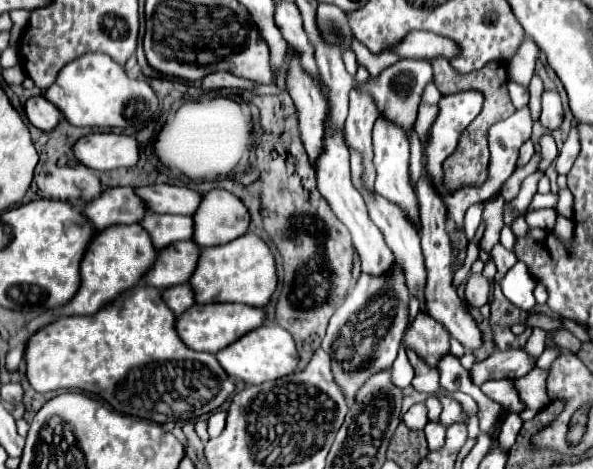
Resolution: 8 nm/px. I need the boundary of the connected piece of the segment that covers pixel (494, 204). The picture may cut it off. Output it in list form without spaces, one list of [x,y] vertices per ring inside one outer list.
[[[495,194],[485,202],[485,212],[483,212],[485,232],[479,242],[485,252],[489,252],[499,242],[499,234],[505,226],[503,224],[503,208],[505,208],[505,198],[501,194]]]

